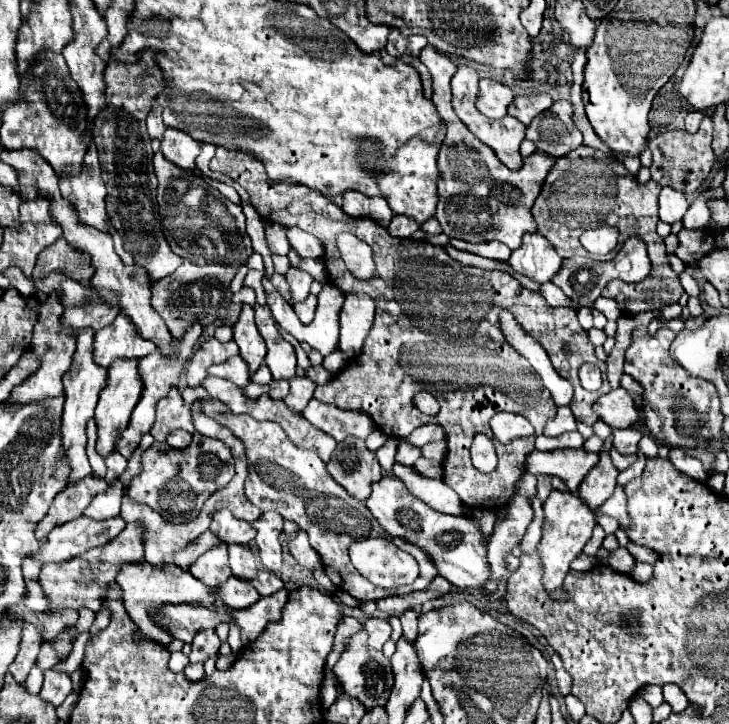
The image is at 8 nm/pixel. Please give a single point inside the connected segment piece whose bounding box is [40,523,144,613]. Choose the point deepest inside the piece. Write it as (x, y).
(78, 583)

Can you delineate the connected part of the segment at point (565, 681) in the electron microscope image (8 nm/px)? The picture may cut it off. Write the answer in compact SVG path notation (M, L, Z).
M558 669L555 674L556 683L558 683L558 693L562 697L566 697L570 693L570 687L572 687L572 677L566 669Z

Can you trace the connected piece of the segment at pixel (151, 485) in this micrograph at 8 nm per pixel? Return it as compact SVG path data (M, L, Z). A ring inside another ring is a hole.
M194 433L194 441L188 449L176 451L164 443L154 441L142 455L142 471L126 487L126 497L144 503L158 511L168 523L188 523L200 511L204 501L218 489L226 487L234 477L234 459L228 449L218 439Z

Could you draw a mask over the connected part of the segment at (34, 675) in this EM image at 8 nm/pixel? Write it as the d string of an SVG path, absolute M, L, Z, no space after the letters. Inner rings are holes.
M34 667L34 669L30 671L30 675L28 675L28 679L24 681L24 689L26 689L28 693L38 693L38 691L42 689L42 679L44 679L44 675Z

